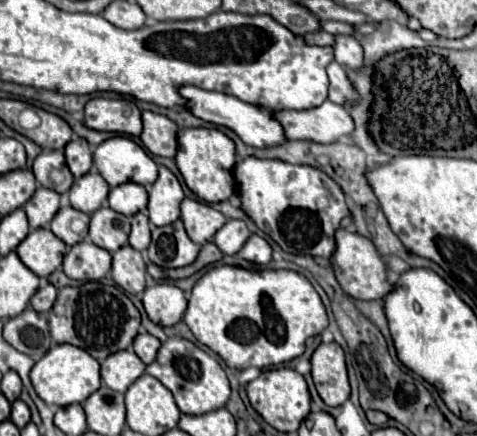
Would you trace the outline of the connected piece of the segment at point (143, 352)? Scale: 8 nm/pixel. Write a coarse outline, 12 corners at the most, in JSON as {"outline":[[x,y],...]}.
{"outline":[[140,331],[134,353],[148,365],[158,351],[158,339]]}

